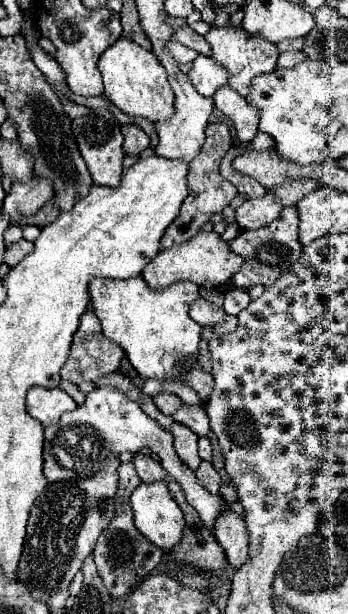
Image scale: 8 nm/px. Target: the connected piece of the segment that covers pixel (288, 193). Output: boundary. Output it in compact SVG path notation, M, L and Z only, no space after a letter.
M300 178L300 180L292 180L276 190L272 190L272 194L276 196L276 200L282 206L290 206L290 204L298 204L306 194L310 194L314 188L318 188L318 184L314 180L308 178Z

